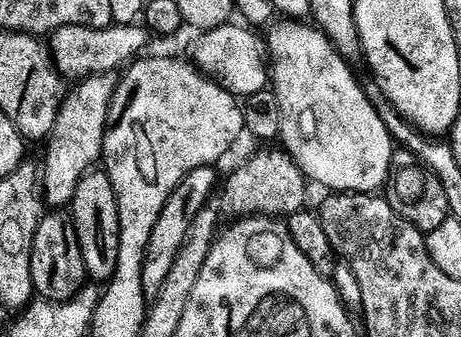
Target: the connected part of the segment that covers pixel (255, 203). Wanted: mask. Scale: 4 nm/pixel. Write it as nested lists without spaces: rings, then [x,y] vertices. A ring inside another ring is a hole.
[[[286,151],[279,153],[259,153],[252,161],[244,163],[240,169],[235,169],[227,177],[227,182],[222,182],[221,193],[223,189],[223,198],[219,205],[223,208],[223,213],[227,217],[239,217],[235,219],[251,219],[247,217],[280,217],[286,219],[293,213],[298,213],[304,208],[307,201],[307,185],[309,178],[306,173],[300,169],[299,165]]]

